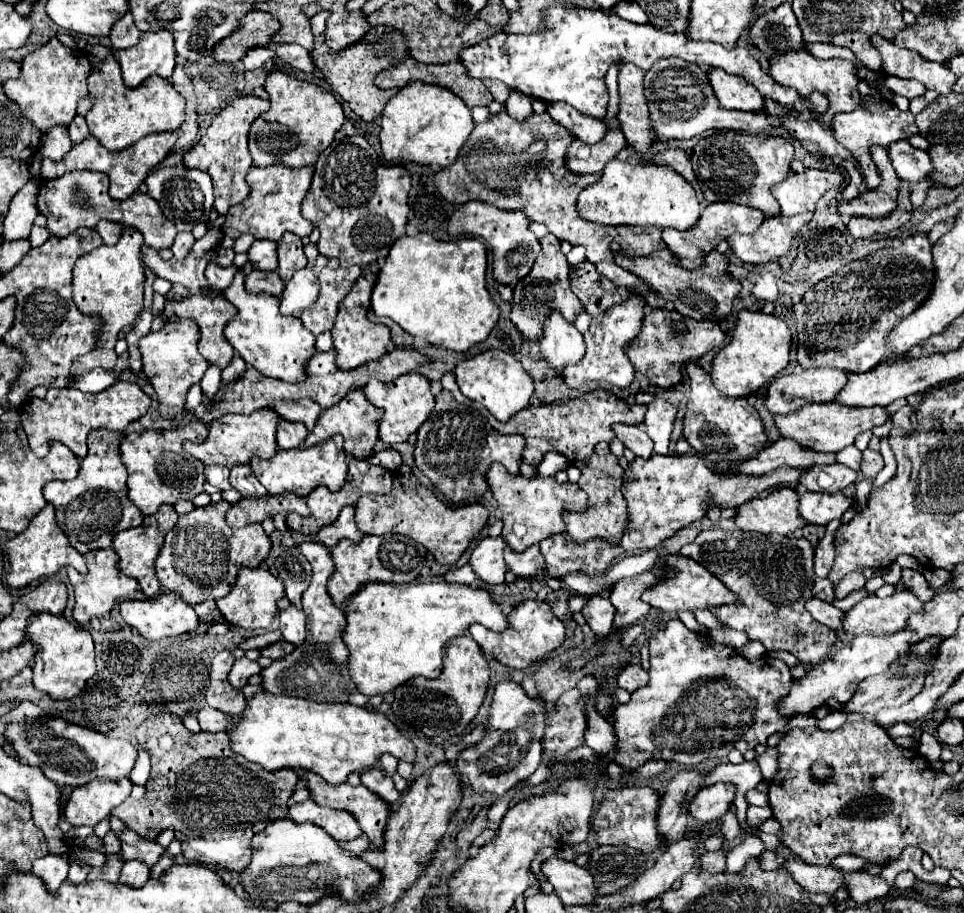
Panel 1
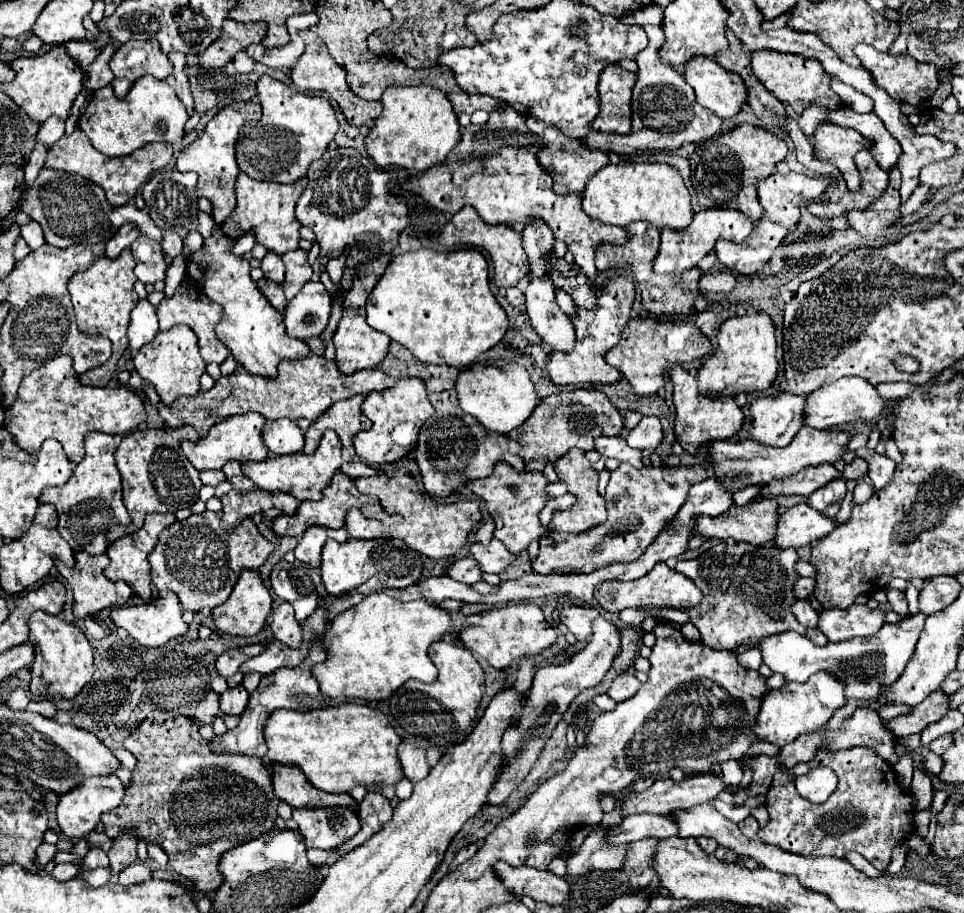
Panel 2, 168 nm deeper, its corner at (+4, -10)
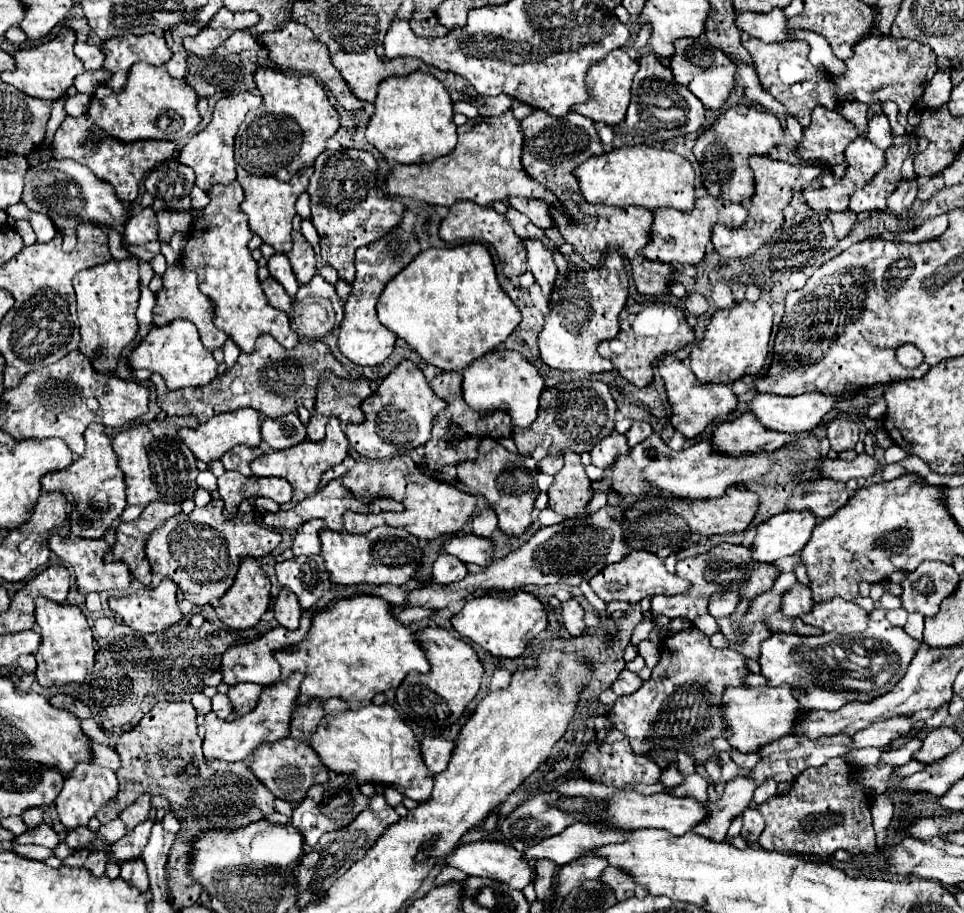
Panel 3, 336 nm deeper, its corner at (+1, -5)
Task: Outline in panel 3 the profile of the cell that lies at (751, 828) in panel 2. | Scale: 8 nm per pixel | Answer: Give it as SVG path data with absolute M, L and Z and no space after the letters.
M747 808L747 812L743 812L743 828L741 828L741 836L743 836L749 844L755 844L755 842L759 842L759 836L761 836L763 828L765 828L763 816L761 816L757 810Z

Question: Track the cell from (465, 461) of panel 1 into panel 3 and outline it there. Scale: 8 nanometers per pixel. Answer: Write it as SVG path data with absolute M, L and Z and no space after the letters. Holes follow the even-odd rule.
M441 372L439 376L435 376L429 382L431 388L435 390L435 394L441 396L447 402L447 408L443 412L439 412L439 416L435 418L431 440L425 444L425 458L427 458L427 466L429 466L431 472L439 472L443 466L457 466L459 462L475 460L477 446L479 446L483 436L491 436L493 440L513 438L513 434L511 434L513 426L511 426L511 418L507 416L507 412L503 412L503 410L489 410L489 412L493 412L493 418L487 418L479 410L473 410L463 400L461 382L463 382L461 372ZM491 424L497 424L493 434L489 432Z

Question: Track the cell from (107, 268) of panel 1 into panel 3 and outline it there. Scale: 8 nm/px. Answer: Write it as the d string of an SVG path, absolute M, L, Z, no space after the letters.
M109 260L107 264L83 270L75 276L73 288L77 292L77 312L79 312L79 350L91 358L93 368L99 374L113 374L121 350L135 338L139 326L135 318L139 302L139 260Z

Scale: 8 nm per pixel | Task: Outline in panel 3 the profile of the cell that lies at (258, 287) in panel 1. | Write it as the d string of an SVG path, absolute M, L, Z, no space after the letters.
M271 276L267 280L263 280L263 290L265 290L265 296L269 300L269 304L277 310L283 310L283 312L289 312L291 310L291 304L293 304L293 298L287 296L287 292L283 290L283 286L273 280Z

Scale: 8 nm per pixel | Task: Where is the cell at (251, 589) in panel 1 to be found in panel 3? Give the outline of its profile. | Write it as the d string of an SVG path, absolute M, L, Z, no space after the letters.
M243 558L229 592L217 602L217 616L223 624L235 630L253 628L267 612L271 582L261 570L259 560Z

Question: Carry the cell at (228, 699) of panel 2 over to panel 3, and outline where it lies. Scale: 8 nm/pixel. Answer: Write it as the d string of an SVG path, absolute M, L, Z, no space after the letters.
M215 694L213 696L213 712L219 716L219 718L231 718L233 712L231 712L231 702L227 700L227 694Z

